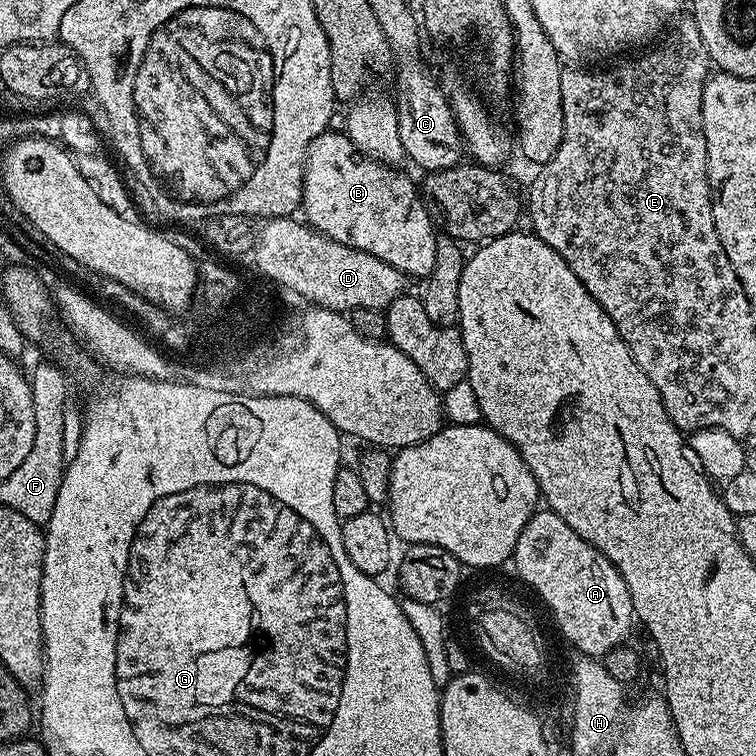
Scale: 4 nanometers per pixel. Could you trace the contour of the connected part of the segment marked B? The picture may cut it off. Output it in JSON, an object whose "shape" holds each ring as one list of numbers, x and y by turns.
{"shape":[[329,130,310,142,304,159,302,216,326,238,342,242,366,254,374,254,374,258,381,265,396,268,405,277,427,278,434,270,438,232,417,181,415,184,410,177,403,176,400,170,393,170,379,160,371,160,369,156,365,156,343,131]]}

